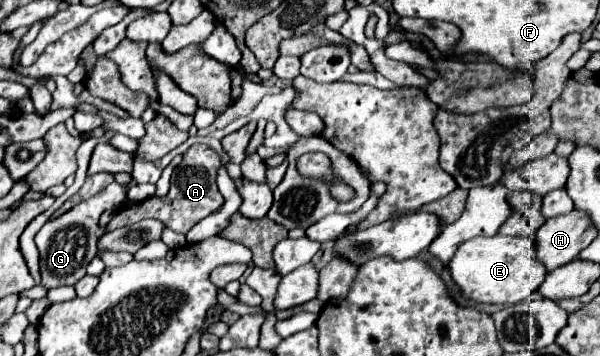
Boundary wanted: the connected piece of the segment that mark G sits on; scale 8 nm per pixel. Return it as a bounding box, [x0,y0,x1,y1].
[36,183,128,289]

